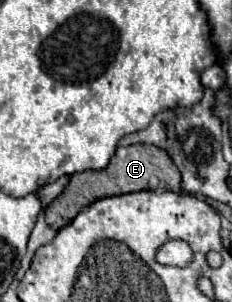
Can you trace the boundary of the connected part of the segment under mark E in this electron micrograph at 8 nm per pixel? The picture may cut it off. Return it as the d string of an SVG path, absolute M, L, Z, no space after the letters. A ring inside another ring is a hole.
M132 144L126 148L118 148L116 154L112 156L112 162L104 170L86 170L80 174L74 174L70 178L70 184L66 190L46 206L46 222L54 228L60 230L68 226L80 210L90 206L92 202L108 196L120 196L128 192L140 192L140 190L170 190L170 192L180 192L180 170L172 162L166 150L152 146L152 144Z

